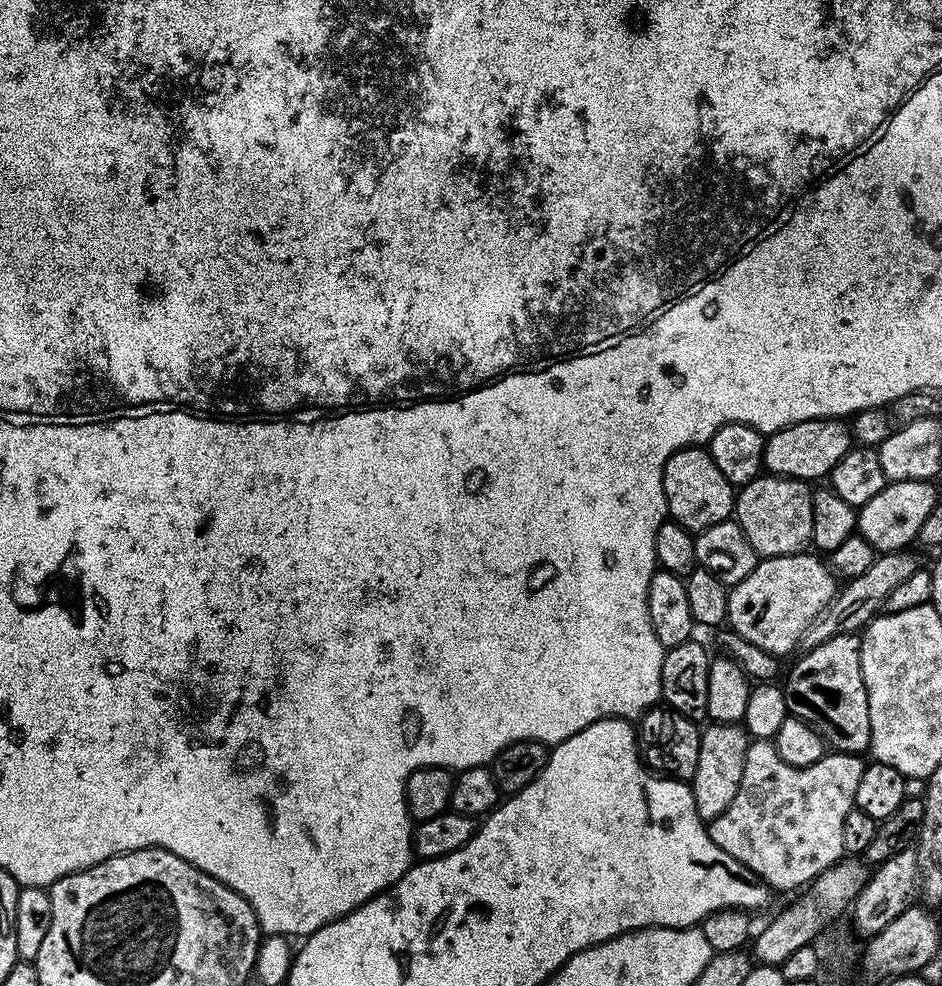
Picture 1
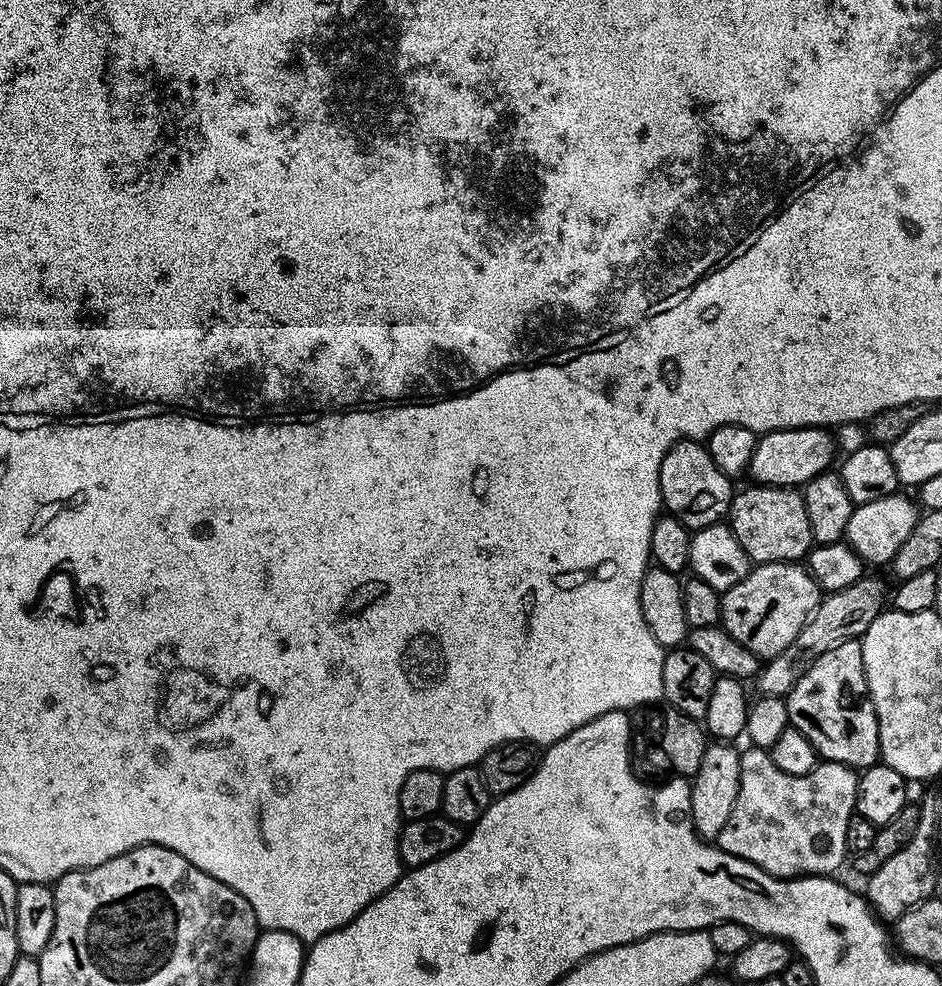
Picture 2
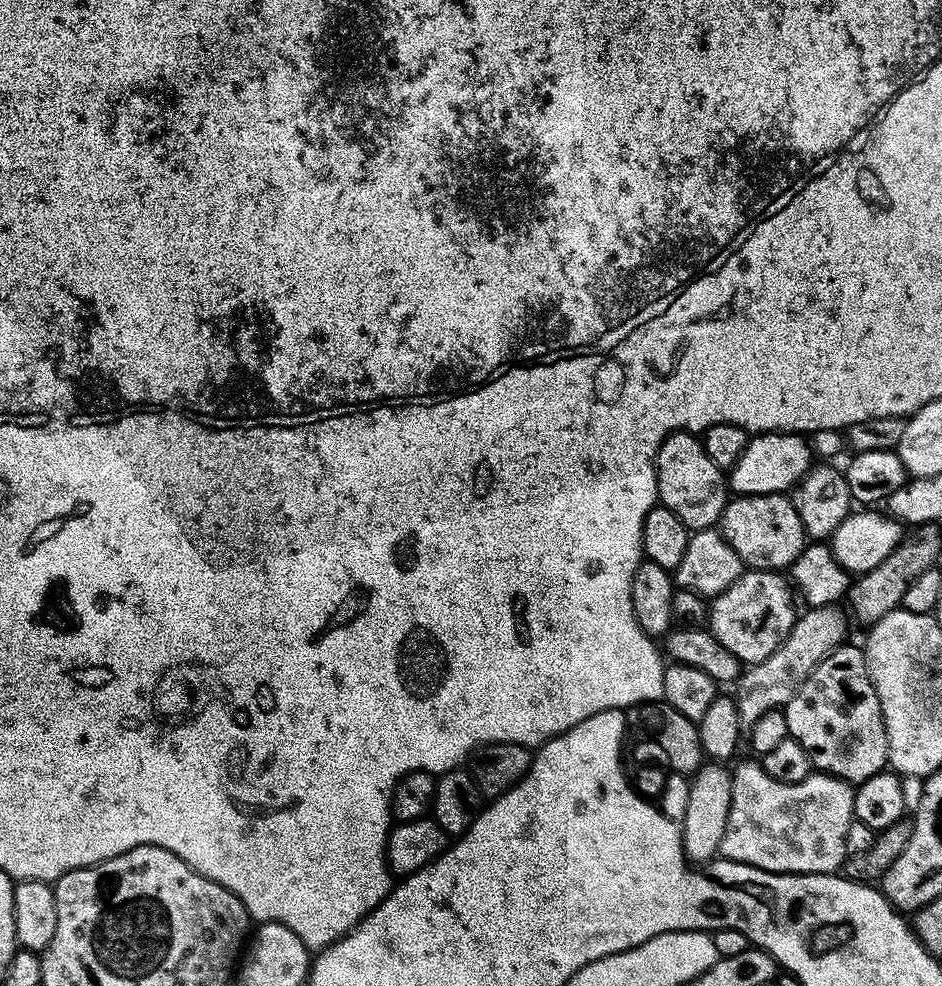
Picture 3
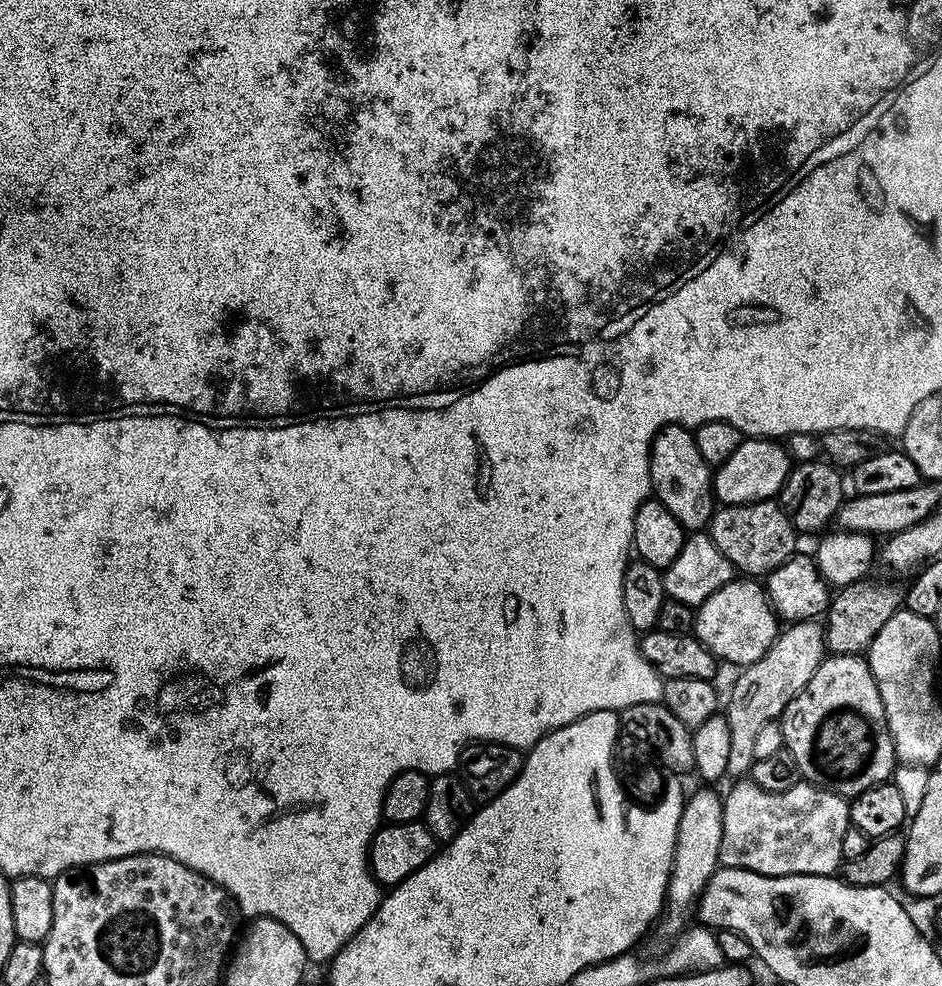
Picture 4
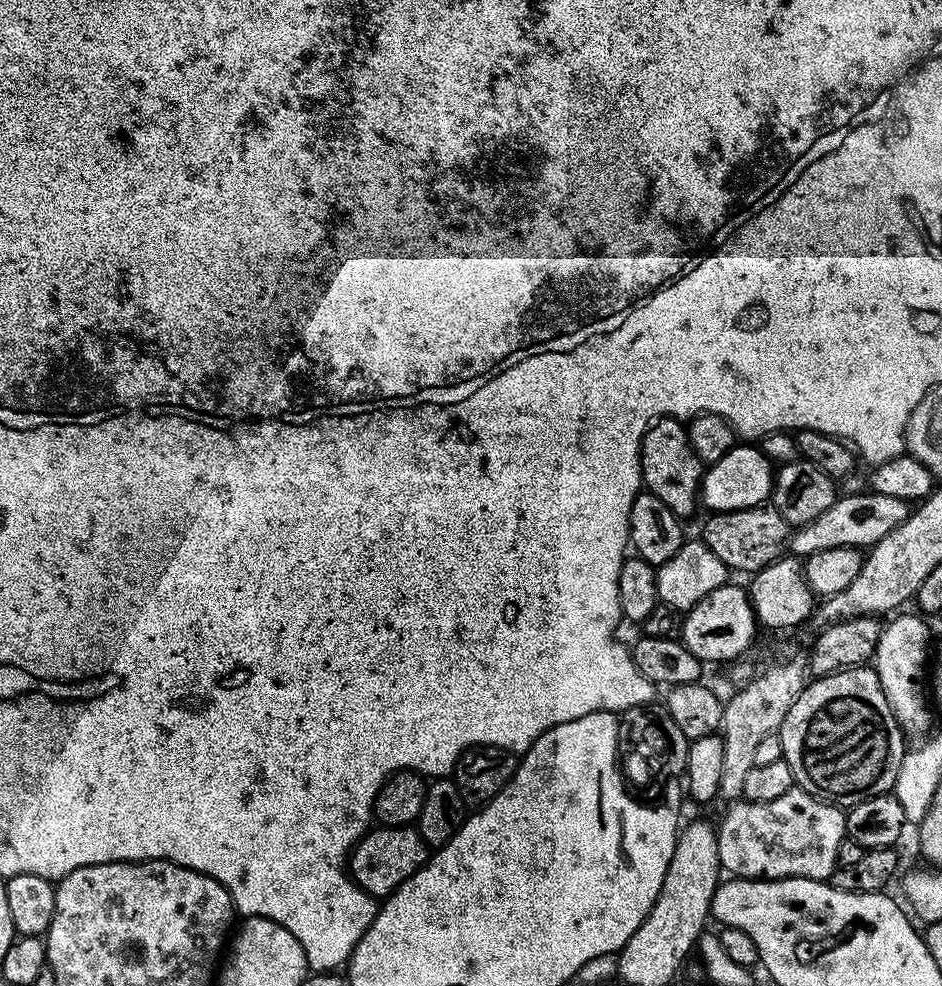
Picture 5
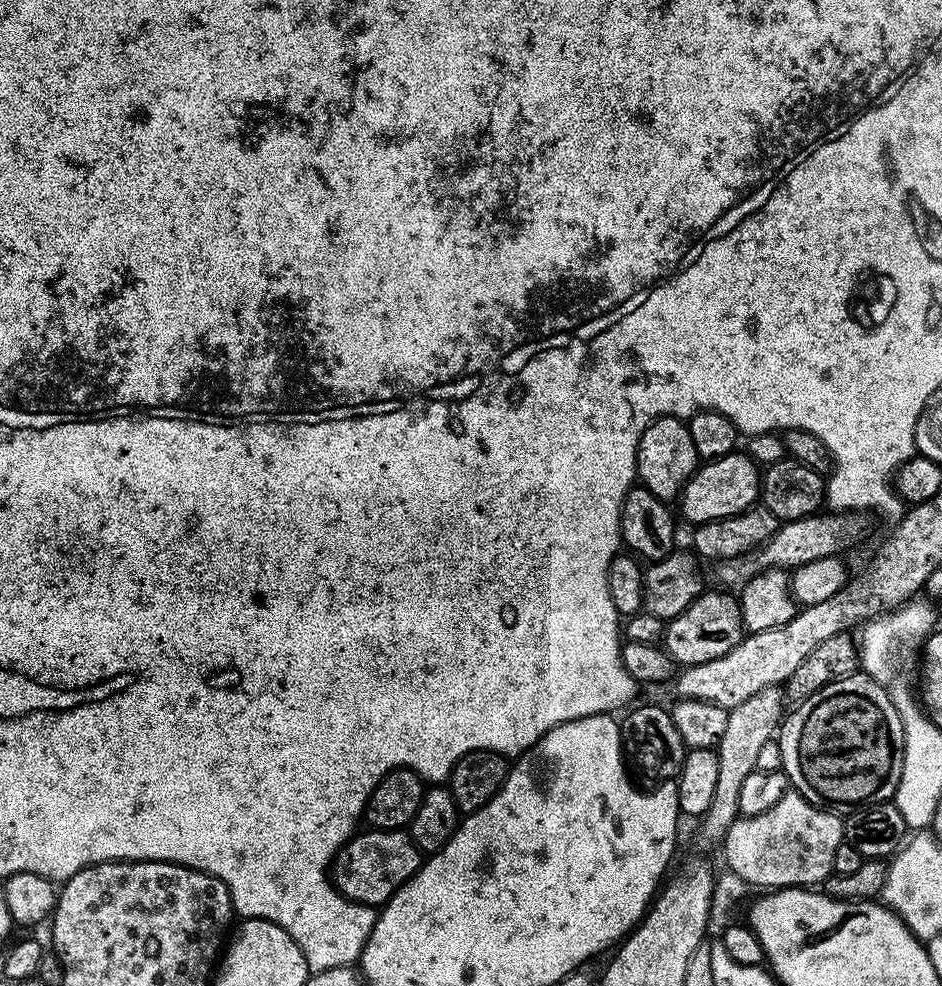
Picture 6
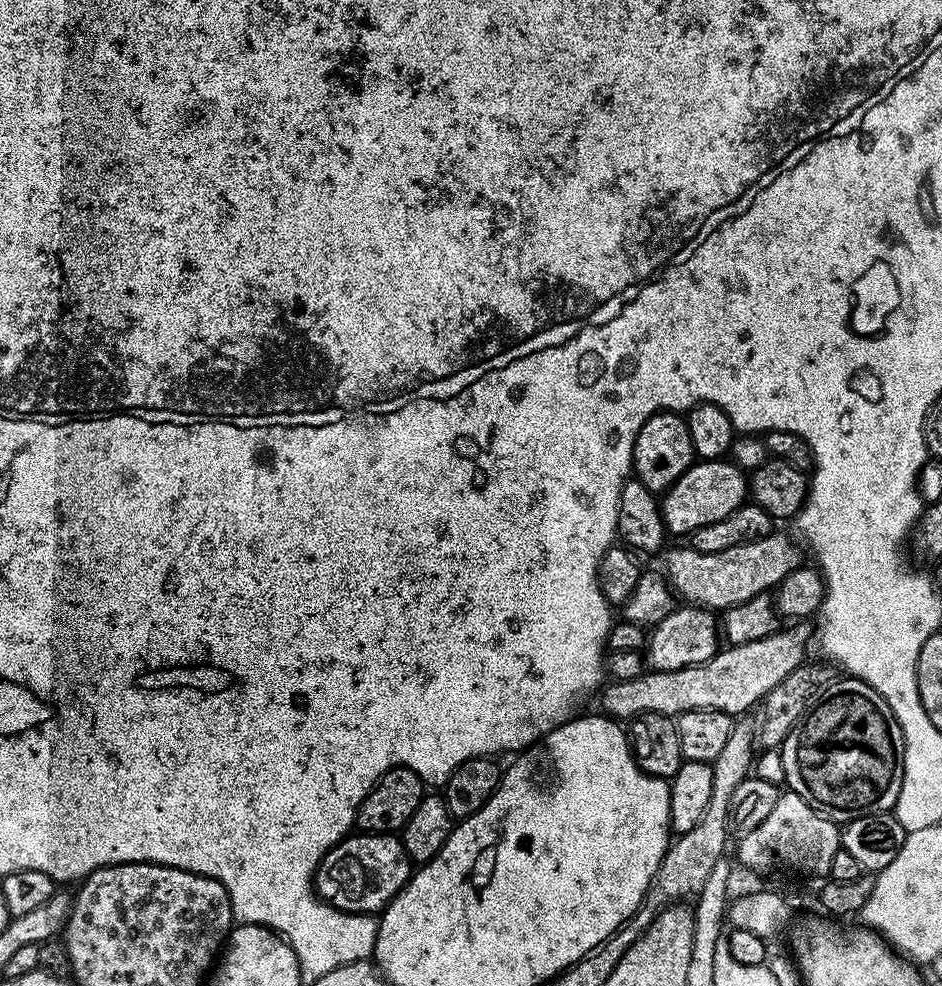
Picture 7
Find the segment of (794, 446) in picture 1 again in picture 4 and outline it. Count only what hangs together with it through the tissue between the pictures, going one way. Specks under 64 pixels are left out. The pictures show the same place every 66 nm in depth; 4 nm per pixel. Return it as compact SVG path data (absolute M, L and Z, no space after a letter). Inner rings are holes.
M746 438L715 469L712 477L712 491L721 505L753 504L759 500L779 497L788 473L794 467L794 460L783 443L772 438Z

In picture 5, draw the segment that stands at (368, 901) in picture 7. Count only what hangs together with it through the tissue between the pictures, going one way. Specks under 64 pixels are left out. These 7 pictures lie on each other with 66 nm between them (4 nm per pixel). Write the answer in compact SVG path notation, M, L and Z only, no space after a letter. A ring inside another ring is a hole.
M376 826L365 832L364 837L356 843L346 867L363 892L368 892L377 898L387 898L399 884L406 882L406 878L413 876L428 861L429 855L429 845L424 843L415 827Z

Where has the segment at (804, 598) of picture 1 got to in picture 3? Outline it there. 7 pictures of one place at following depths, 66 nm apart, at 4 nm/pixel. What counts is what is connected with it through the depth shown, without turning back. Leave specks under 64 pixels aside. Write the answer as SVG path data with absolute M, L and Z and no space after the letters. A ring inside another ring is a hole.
M746 570L734 586L711 601L707 627L712 636L730 650L730 654L738 657L741 665L751 666L770 658L796 624L798 600L791 583L780 576L783 575L779 571Z

